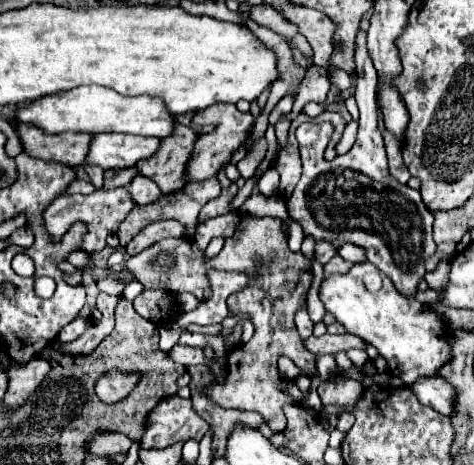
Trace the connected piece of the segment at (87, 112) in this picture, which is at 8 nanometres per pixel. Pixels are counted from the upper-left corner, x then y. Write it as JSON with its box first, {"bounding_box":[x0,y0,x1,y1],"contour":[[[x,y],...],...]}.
{"bounding_box":[17,85,175,137],"contour":[[[87,85],[71,89],[69,93],[59,93],[53,97],[43,97],[41,101],[33,101],[21,105],[17,109],[17,117],[21,123],[33,123],[45,133],[63,133],[63,131],[87,131],[87,133],[133,133],[133,135],[153,135],[153,137],[169,137],[175,129],[175,115],[167,109],[167,105],[151,95],[125,97],[113,89],[105,89],[99,85]]]}

